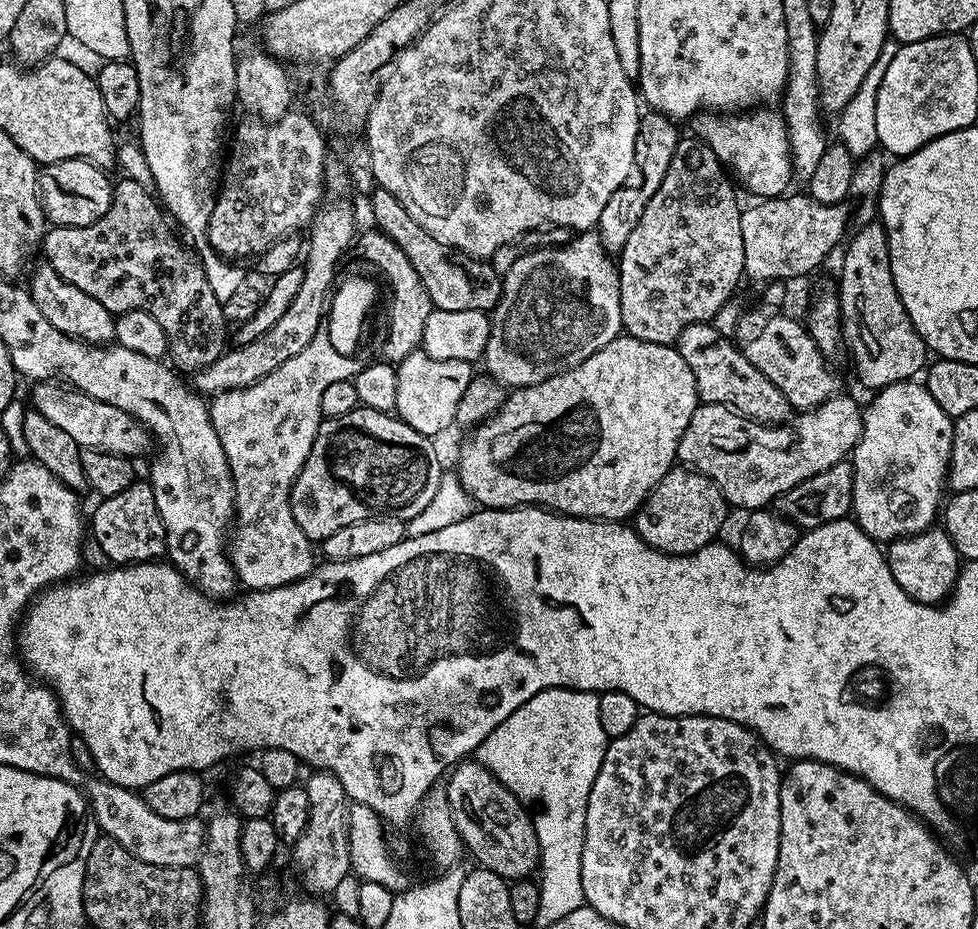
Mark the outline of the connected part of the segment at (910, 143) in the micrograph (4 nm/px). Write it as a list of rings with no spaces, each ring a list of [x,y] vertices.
[[[948,34],[931,36],[918,42],[900,44],[894,54],[877,94],[877,138],[879,147],[889,157],[909,156],[930,141],[952,132],[952,40],[953,37]]]

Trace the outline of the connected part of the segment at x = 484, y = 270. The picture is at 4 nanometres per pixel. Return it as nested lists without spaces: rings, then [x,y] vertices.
[[[376,186],[370,195],[372,202],[372,220],[377,229],[389,238],[410,258],[410,266],[418,270],[418,278],[422,278],[422,286],[426,286],[426,294],[430,294],[433,309],[442,310],[478,310],[491,313],[502,295],[502,278],[497,274],[487,259],[467,256],[458,252],[448,244],[436,240],[419,224],[402,206],[390,190]]]

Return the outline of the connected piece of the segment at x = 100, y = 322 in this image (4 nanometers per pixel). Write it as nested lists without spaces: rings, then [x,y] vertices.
[[[40,262],[40,265],[32,272],[32,281],[26,284],[29,292],[34,298],[34,306],[42,310],[42,318],[54,326],[54,330],[62,330],[75,340],[83,340],[89,346],[108,346],[116,339],[116,316],[102,302],[97,302],[95,298],[90,298],[90,294],[82,294],[76,286],[66,282],[46,262]]]

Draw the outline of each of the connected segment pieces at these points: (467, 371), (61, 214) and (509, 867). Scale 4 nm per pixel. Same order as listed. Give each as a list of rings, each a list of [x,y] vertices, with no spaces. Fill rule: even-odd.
[[[422,350],[411,352],[395,365],[396,369],[396,407],[395,415],[424,436],[436,438],[439,432],[456,424],[458,402],[466,394],[474,375],[473,365],[467,360],[430,358]]]
[[[59,160],[53,164],[45,164],[39,169],[40,204],[49,225],[57,228],[77,228],[90,226],[90,222],[98,222],[106,210],[110,210],[112,201],[113,181],[108,181],[109,173],[89,160]]]
[[[472,762],[455,765],[446,785],[448,808],[452,812],[461,845],[467,855],[469,852],[476,859],[479,867],[498,874],[506,881],[515,882],[531,877],[540,862],[540,847],[529,809],[483,764],[468,763]],[[480,796],[488,796],[488,801],[481,808]]]

